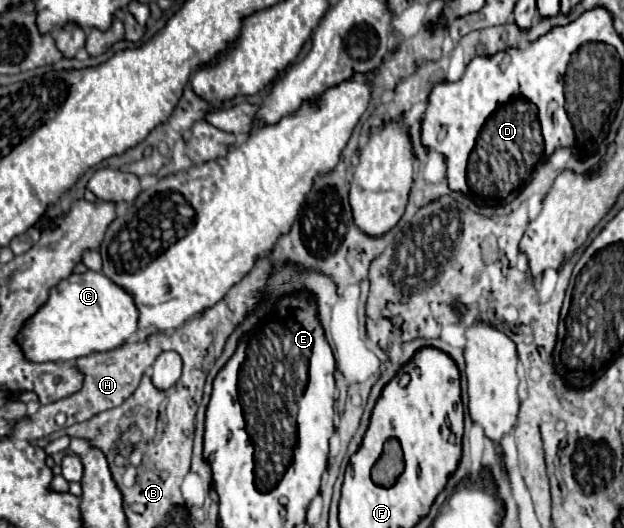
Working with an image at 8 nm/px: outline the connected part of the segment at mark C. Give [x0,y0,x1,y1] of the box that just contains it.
[16,271,138,363]

